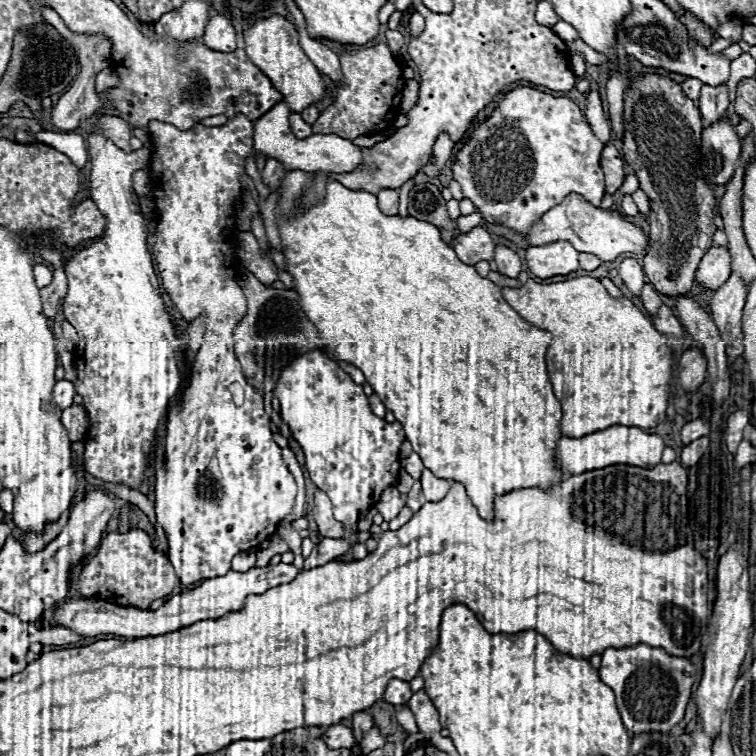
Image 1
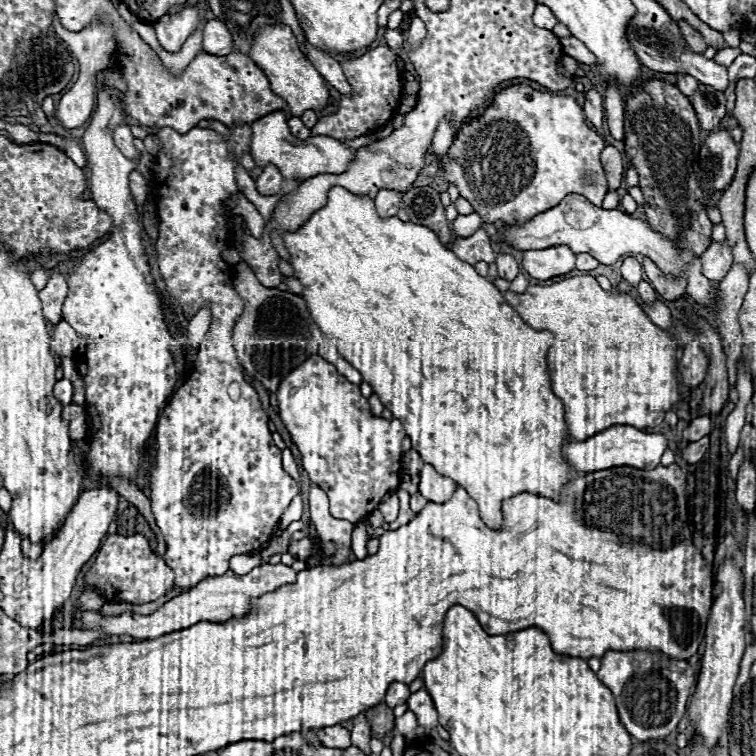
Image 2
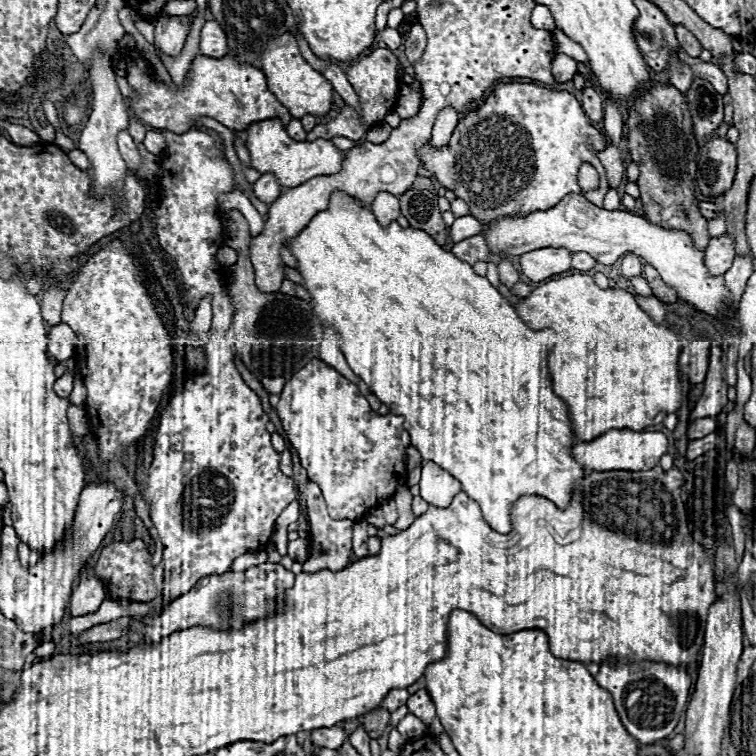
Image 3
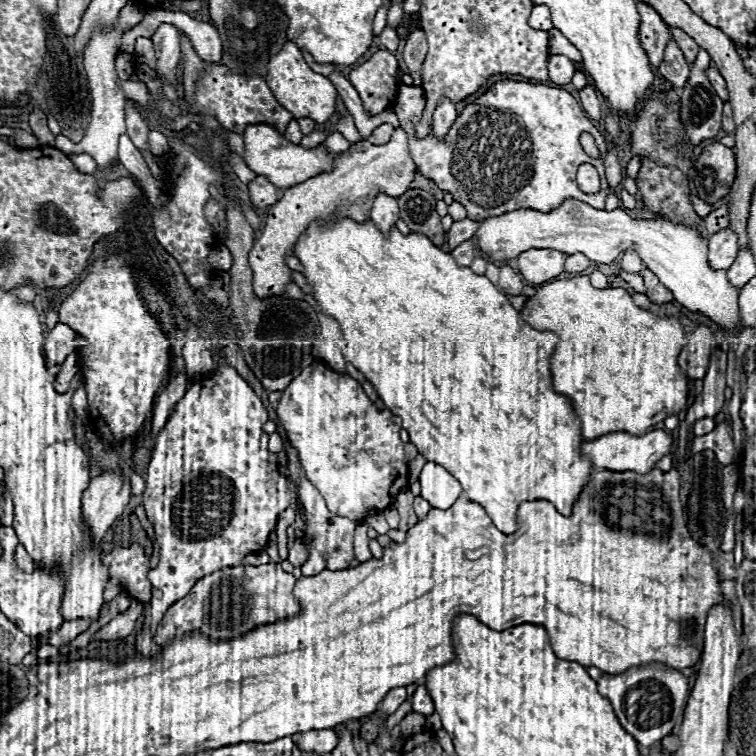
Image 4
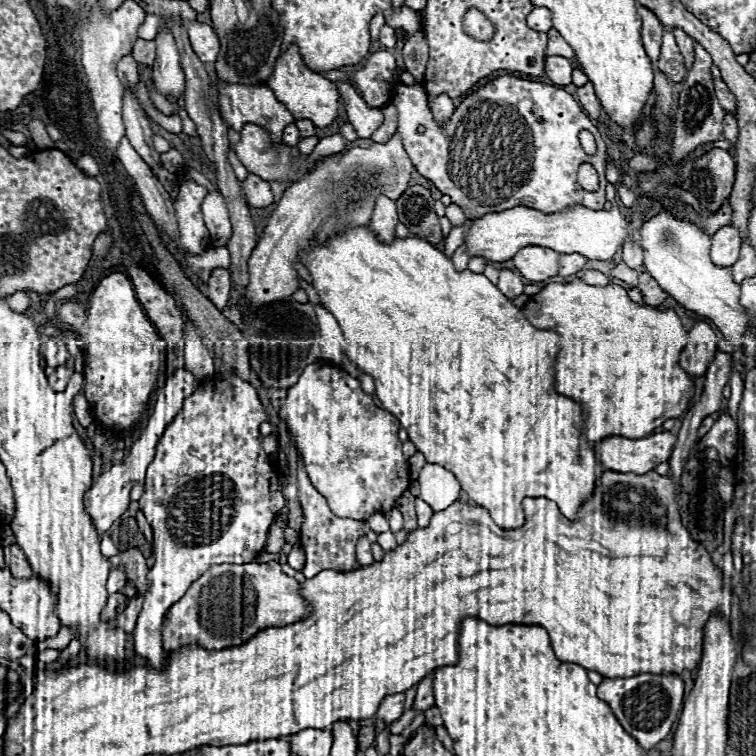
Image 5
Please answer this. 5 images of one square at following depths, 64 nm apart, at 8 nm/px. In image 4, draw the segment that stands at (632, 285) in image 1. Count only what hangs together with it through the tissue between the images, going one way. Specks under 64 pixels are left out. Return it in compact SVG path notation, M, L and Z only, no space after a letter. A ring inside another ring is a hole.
M626 250L622 256L622 268L626 272L642 272L642 260L636 250Z

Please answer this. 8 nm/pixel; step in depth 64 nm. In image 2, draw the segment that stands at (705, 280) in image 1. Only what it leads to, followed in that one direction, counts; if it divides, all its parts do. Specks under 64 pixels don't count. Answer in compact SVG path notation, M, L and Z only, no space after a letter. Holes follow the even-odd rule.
M712 242L710 248L700 256L702 274L708 280L720 282L732 266L732 248L726 242Z

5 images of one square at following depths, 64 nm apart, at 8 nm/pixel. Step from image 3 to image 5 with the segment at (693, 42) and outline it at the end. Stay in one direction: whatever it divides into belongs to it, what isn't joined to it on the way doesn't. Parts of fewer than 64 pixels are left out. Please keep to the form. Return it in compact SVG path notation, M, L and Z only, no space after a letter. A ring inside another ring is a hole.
M674 28L672 32L674 32L674 36L676 36L676 42L678 42L680 54L684 56L686 70L690 70L690 68L692 68L692 62L694 62L694 46L692 46L692 40L690 40L690 36L686 36L680 28Z

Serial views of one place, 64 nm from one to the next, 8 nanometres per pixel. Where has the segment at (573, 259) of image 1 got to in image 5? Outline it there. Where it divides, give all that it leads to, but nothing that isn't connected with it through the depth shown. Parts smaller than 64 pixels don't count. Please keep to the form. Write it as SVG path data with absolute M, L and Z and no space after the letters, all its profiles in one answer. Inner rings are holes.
M524 246L520 248L512 262L516 270L532 282L542 282L558 274L558 252L542 246Z

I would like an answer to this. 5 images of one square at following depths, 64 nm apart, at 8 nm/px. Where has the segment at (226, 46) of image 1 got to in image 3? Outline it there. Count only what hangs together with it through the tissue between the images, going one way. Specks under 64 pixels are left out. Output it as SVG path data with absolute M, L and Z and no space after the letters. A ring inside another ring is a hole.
M206 22L200 32L200 54L208 58L222 58L226 54L226 36L218 22Z

